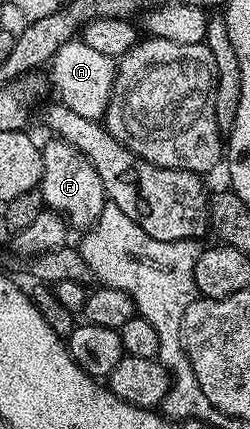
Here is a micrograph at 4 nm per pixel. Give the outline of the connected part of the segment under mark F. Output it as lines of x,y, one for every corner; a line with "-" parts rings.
51,137
48,140
48,143
44,142
41,147
43,179
39,182
38,190
43,192
43,202
50,210
66,219
68,228
90,229
108,202
107,194
103,192
101,185
101,177
97,177
97,169
93,169
85,153
73,149
73,145
69,145
64,139

